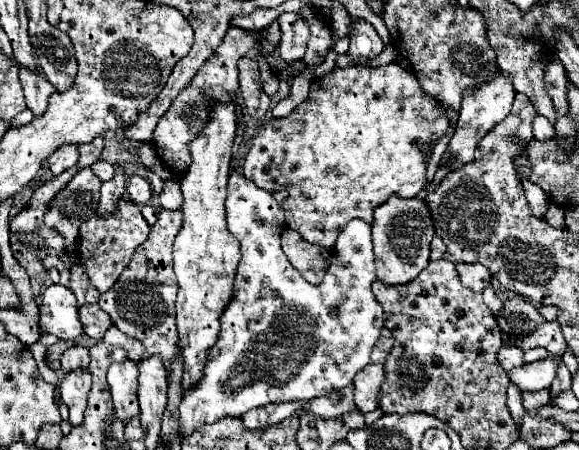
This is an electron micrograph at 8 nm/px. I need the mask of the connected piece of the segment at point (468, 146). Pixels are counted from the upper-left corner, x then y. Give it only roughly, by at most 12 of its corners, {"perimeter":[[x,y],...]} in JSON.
{"perimeter":[[494,75],[462,95],[448,145],[454,163],[438,167],[434,187],[474,159],[478,141],[494,129],[514,101],[508,77]]}

